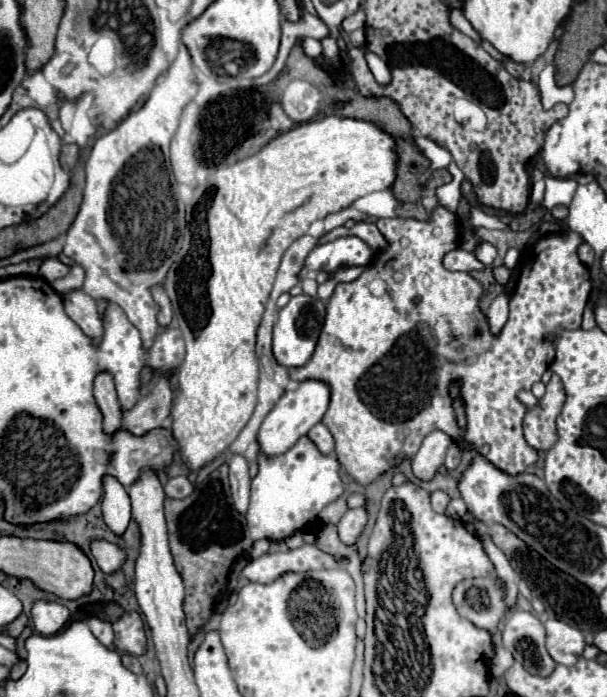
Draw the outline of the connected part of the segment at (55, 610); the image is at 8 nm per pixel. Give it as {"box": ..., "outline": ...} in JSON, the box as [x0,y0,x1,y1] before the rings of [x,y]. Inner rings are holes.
{"box":[31,600,71,636],"outline":[[[37,600],[31,606],[31,618],[33,618],[33,626],[39,634],[51,636],[53,632],[59,632],[69,622],[71,614],[59,602]]]}

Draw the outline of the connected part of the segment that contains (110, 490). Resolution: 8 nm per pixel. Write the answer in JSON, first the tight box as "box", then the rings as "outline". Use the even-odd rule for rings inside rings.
{"box":[101,476,131,534],"outline":[[[107,476],[103,480],[103,488],[105,488],[105,494],[101,500],[103,520],[115,534],[123,534],[131,520],[129,496],[125,488],[117,480],[113,480],[113,476]]]}

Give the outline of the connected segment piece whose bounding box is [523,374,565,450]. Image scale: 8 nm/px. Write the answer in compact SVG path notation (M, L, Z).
M557 374L551 376L545 396L539 400L537 406L527 408L523 418L523 436L527 444L535 450L549 450L557 442L555 418L561 412L561 404L565 402L565 390L561 378Z

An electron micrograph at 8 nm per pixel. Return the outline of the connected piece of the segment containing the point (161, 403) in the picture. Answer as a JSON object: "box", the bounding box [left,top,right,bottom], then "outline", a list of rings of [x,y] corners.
{"box":[123,376,173,436],"outline":[[[155,376],[149,384],[147,394],[139,400],[139,404],[123,414],[123,428],[141,436],[153,428],[169,426],[173,392],[169,388],[167,378]]]}

